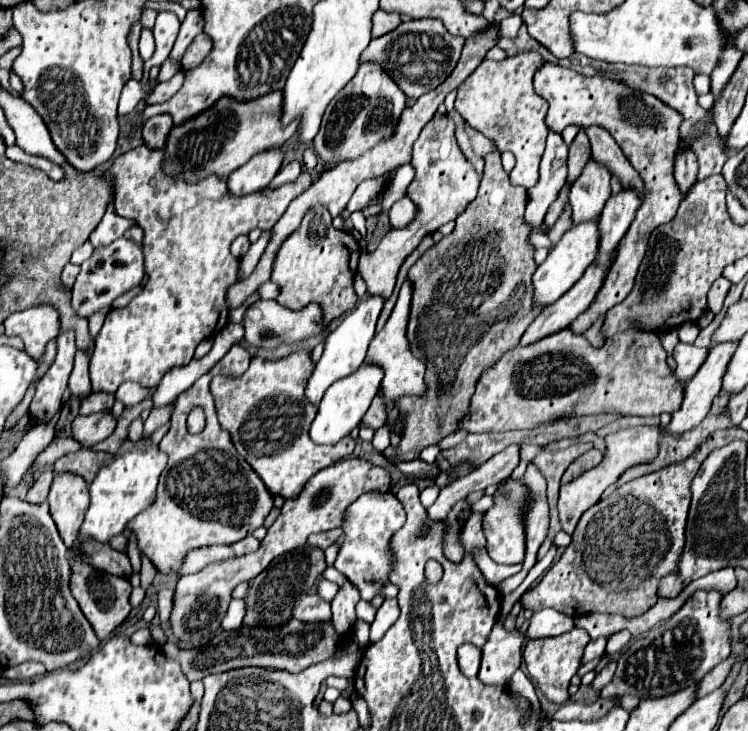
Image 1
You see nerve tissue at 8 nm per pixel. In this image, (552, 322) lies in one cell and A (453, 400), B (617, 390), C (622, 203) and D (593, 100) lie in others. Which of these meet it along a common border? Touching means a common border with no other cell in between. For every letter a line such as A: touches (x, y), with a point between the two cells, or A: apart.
A: touches (527, 327)
B: touches (543, 338)
C: touches (600, 265)
D: touches (591, 302)

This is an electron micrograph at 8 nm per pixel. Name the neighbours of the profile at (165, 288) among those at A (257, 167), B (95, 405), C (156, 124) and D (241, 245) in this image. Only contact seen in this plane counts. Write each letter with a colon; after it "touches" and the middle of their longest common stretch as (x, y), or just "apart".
A: touches (240, 195)
B: touches (103, 391)
C: touches (152, 147)
D: touches (231, 243)

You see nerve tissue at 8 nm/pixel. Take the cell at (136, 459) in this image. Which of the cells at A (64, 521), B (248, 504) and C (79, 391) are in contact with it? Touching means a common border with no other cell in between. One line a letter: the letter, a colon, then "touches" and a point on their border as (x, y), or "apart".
A: touches (84, 515)
B: touches (157, 486)
C: apart

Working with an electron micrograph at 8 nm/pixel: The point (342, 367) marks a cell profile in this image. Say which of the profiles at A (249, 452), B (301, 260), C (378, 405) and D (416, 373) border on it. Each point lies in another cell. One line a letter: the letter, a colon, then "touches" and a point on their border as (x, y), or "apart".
A: touches (304, 388)
B: touches (353, 308)
C: apart
D: touches (368, 347)

